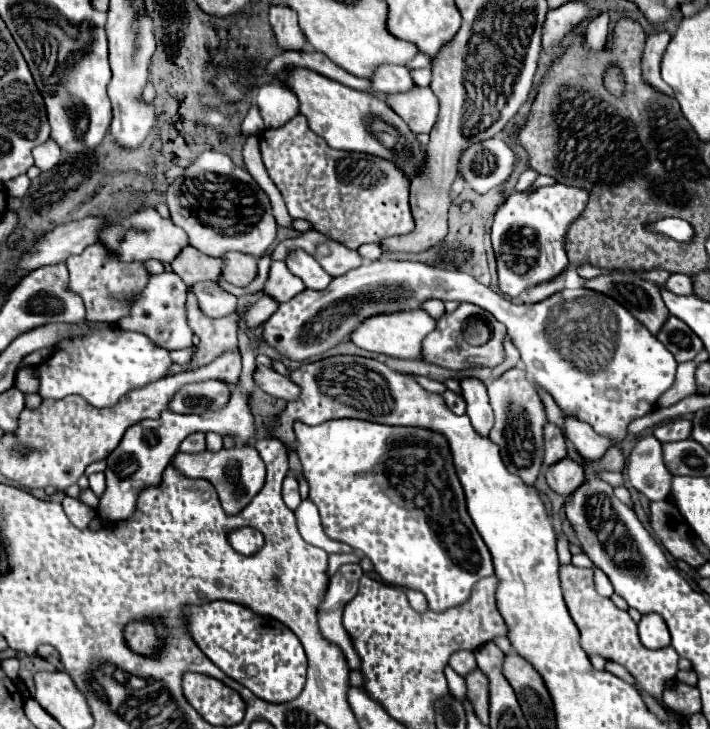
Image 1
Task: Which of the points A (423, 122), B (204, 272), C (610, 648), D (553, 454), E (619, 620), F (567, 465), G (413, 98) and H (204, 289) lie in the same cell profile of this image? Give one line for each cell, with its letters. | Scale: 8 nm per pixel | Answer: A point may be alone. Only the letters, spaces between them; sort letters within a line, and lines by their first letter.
A G
B
C E
D
F
H

